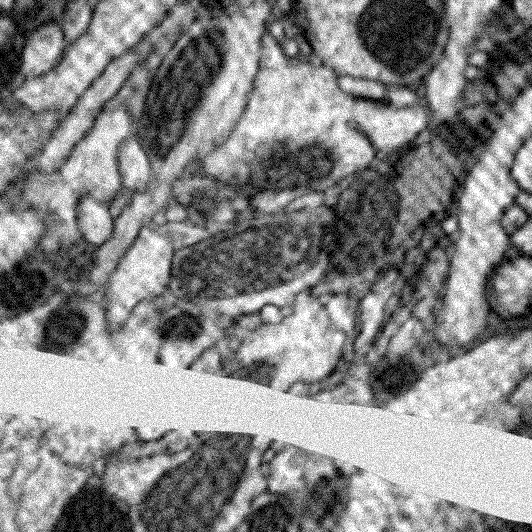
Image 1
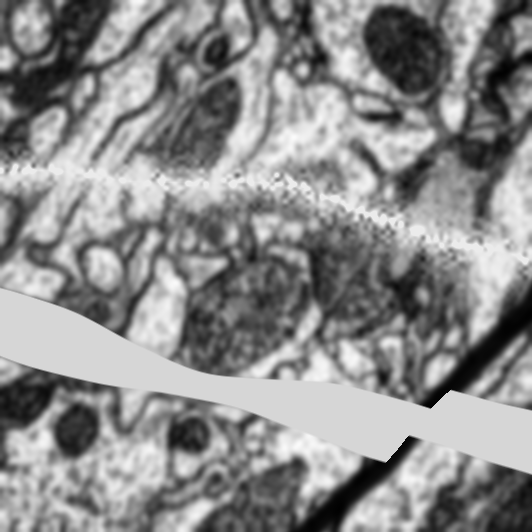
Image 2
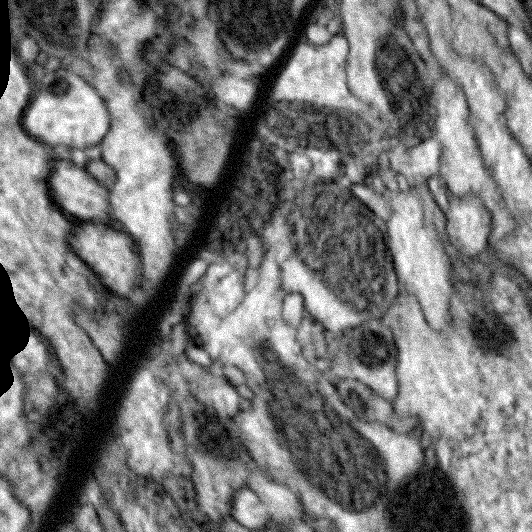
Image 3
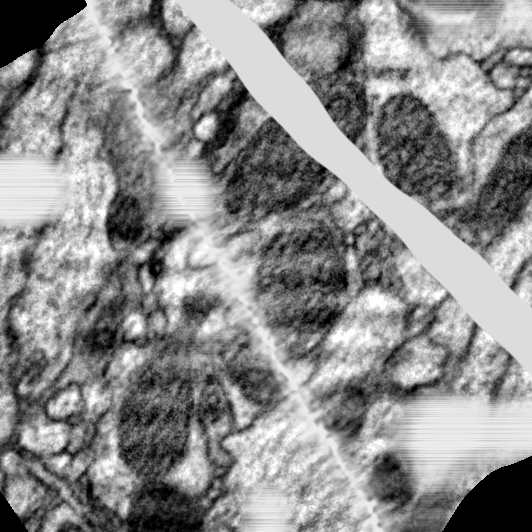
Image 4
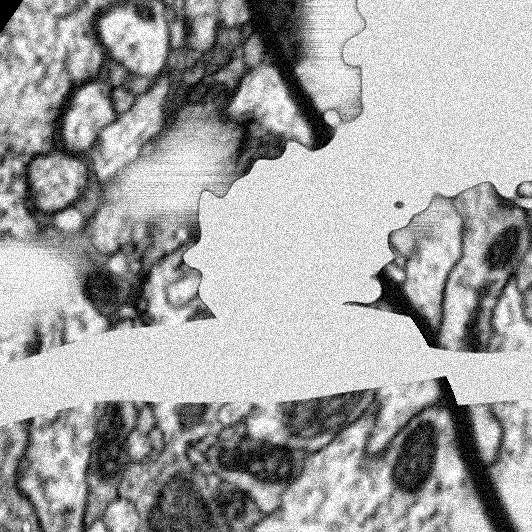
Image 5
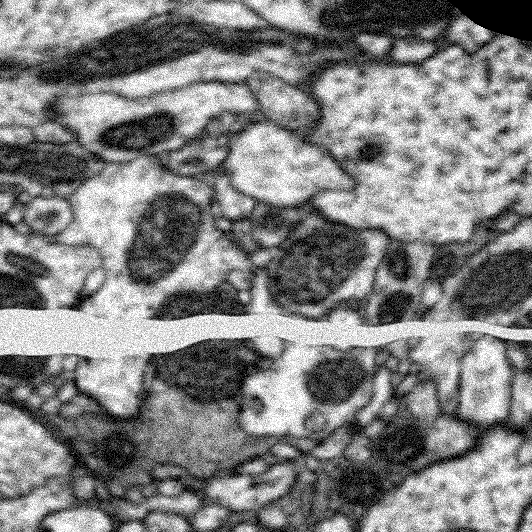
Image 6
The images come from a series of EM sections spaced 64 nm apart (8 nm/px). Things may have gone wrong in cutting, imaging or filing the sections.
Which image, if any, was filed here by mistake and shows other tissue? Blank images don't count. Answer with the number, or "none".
none

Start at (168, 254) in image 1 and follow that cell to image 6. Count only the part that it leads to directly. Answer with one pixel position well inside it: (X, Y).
(274, 164)

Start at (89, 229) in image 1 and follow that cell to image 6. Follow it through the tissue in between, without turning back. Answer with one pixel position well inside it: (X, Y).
(283, 103)

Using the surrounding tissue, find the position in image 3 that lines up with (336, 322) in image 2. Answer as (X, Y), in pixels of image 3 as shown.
(248, 245)

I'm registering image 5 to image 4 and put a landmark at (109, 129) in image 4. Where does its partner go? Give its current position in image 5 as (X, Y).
(33, 230)

